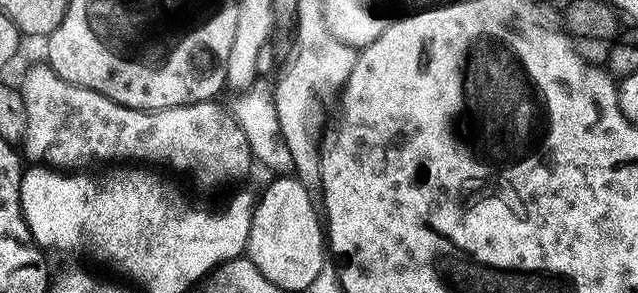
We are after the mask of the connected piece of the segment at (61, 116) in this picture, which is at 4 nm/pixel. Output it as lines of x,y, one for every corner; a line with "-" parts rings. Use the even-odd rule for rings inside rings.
46,64
31,66
24,72
21,93
25,116
28,117
22,141
32,158
30,161
35,164
52,168
87,168
90,162
123,164
130,160
135,164
154,164
156,167
171,165
173,169
188,174
199,186
223,186
226,182
235,182
253,166
249,140
245,138
241,125
226,105
218,106
215,100
168,110
134,110
101,96
99,92
69,84
69,80
57,76
57,72

